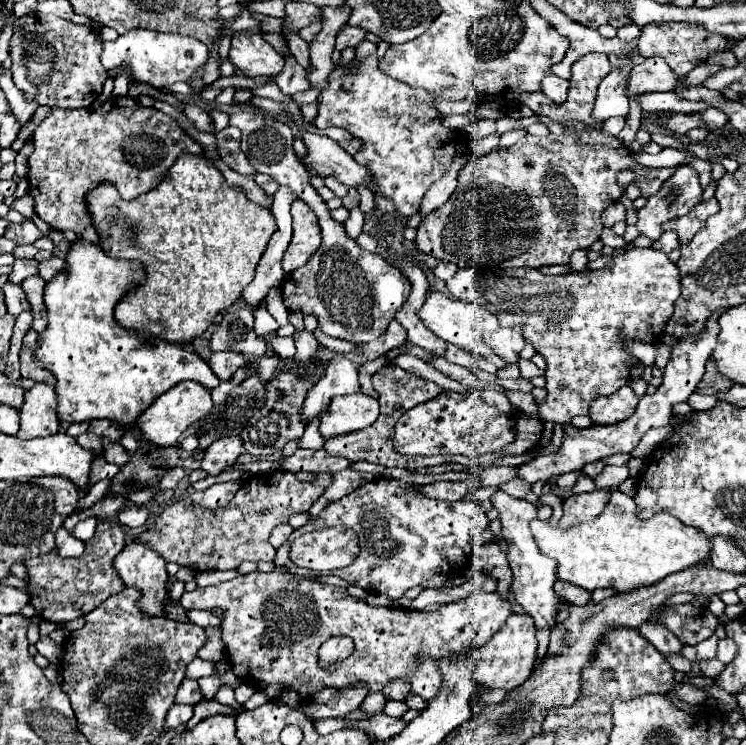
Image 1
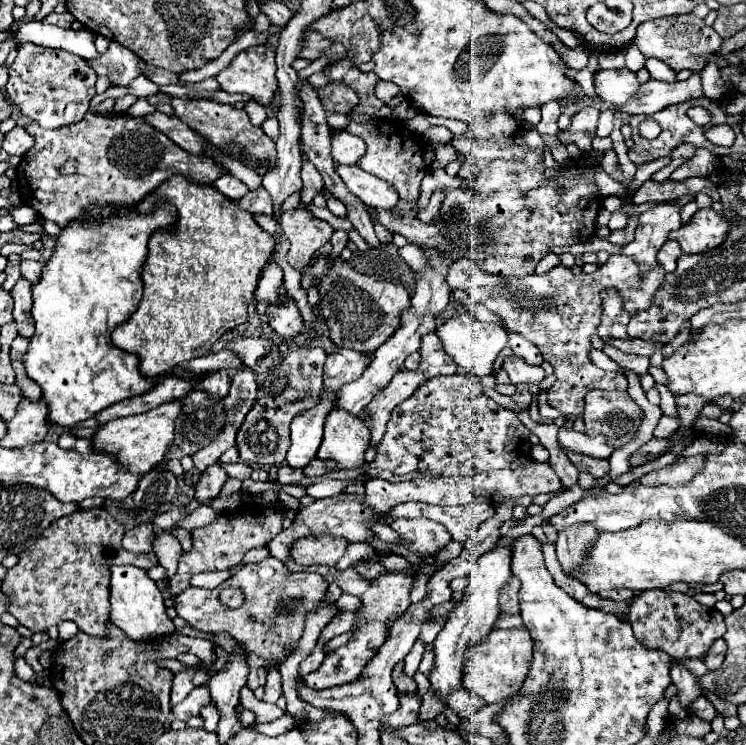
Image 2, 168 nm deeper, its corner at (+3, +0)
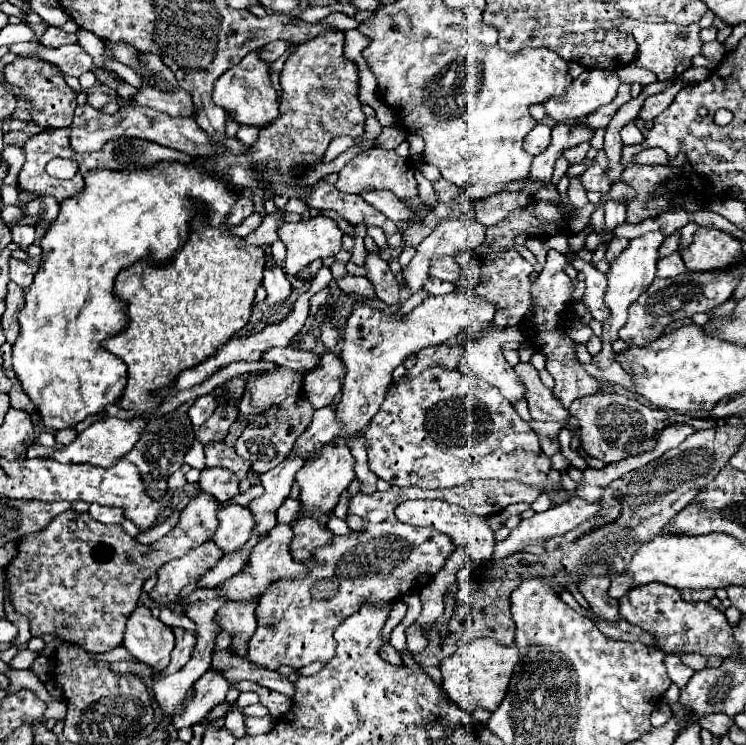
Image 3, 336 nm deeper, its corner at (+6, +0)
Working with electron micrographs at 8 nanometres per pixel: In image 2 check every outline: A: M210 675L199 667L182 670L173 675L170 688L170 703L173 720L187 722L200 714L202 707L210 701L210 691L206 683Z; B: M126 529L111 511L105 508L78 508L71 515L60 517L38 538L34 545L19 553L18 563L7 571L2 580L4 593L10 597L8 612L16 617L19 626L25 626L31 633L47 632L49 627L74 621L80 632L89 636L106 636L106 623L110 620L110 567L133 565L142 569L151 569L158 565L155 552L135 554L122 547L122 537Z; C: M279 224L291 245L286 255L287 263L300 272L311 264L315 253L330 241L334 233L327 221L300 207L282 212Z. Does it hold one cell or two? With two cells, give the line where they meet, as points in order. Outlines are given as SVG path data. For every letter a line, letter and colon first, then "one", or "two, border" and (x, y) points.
A: two, border (205, 684), (198, 685), (183, 700), (172, 706)
B: one
C: one

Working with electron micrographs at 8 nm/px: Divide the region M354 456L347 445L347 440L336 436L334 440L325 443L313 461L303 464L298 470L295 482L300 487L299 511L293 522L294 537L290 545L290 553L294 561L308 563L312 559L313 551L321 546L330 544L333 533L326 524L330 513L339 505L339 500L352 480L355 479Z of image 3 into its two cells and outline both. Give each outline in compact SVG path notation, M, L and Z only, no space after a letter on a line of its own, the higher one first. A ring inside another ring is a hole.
M338 436L325 443L319 450L318 457L313 461L305 462L295 477L295 482L300 487L299 511L295 520L310 517L321 524L328 524L330 513L339 505L341 495L355 479L354 463L353 452L350 451L347 440Z
M310 517L295 520L293 522L294 537L290 545L290 553L294 561L308 563L315 549L330 544L333 533L328 529L326 525Z

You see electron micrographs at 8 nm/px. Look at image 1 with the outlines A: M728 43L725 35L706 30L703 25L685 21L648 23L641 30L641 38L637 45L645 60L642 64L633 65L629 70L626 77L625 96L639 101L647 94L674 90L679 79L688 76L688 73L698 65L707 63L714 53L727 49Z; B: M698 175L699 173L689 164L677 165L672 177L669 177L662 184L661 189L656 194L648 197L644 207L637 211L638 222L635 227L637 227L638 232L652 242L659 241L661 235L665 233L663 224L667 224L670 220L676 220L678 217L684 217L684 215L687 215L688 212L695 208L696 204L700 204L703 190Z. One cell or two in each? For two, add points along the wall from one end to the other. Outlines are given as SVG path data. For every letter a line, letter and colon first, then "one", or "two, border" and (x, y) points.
A: two, border (645, 58), (659, 56), (679, 78)
B: one

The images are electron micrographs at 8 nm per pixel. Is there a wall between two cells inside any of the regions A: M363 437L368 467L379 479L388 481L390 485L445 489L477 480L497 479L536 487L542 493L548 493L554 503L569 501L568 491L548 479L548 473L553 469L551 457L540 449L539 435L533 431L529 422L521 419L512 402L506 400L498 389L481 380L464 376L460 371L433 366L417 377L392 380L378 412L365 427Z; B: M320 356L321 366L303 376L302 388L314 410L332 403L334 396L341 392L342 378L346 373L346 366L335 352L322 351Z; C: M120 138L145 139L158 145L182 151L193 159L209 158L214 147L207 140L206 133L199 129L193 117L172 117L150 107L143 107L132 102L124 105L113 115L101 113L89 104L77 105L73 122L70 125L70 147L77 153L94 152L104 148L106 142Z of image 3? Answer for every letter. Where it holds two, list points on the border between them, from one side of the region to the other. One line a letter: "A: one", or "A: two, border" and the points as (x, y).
A: one
B: one
C: one

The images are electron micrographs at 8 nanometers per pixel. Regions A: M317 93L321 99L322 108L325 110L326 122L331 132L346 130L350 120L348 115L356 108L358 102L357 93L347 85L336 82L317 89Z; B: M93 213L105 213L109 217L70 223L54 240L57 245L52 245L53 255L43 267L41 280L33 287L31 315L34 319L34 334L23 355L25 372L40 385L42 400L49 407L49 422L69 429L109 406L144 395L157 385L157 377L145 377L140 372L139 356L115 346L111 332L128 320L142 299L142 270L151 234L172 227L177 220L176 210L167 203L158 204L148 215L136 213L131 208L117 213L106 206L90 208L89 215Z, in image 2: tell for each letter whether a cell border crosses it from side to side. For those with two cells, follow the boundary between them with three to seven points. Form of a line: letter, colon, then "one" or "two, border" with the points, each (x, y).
A: one
B: one

